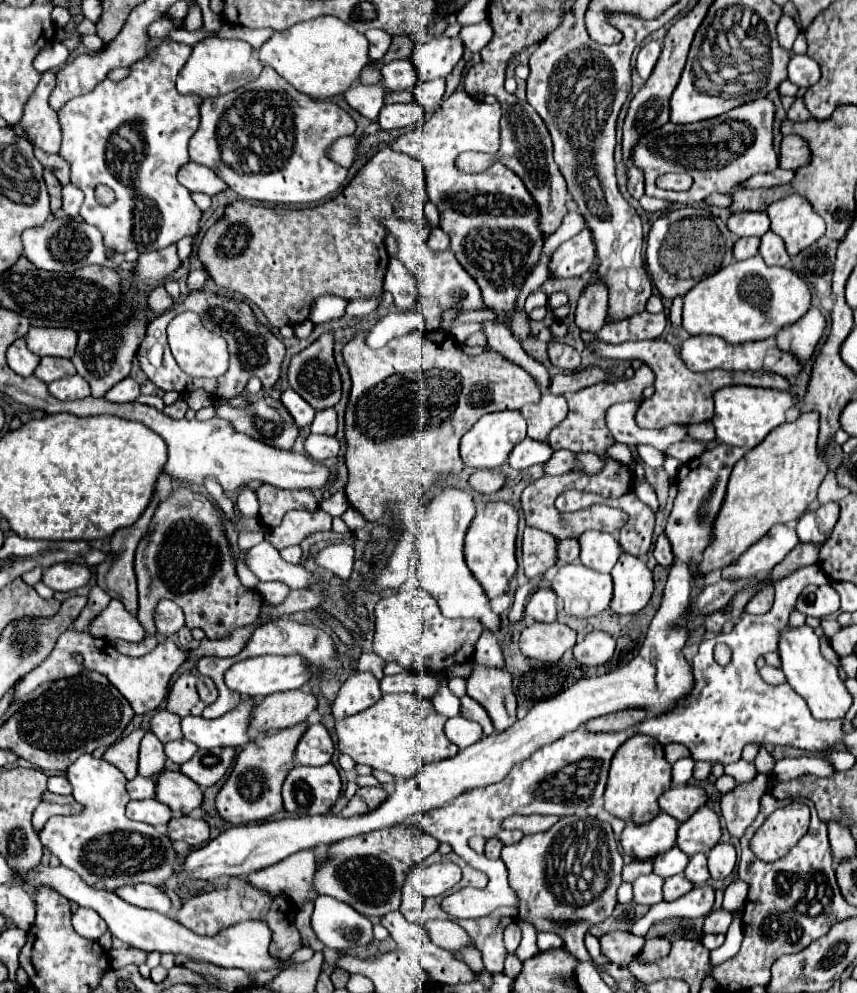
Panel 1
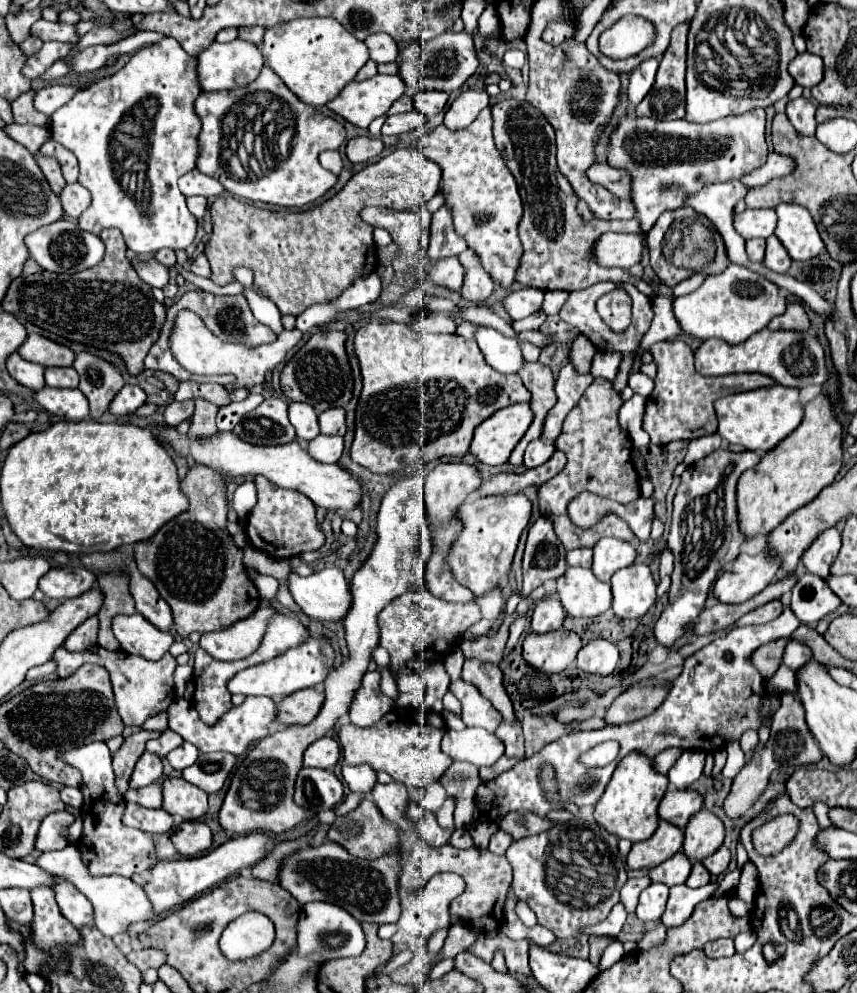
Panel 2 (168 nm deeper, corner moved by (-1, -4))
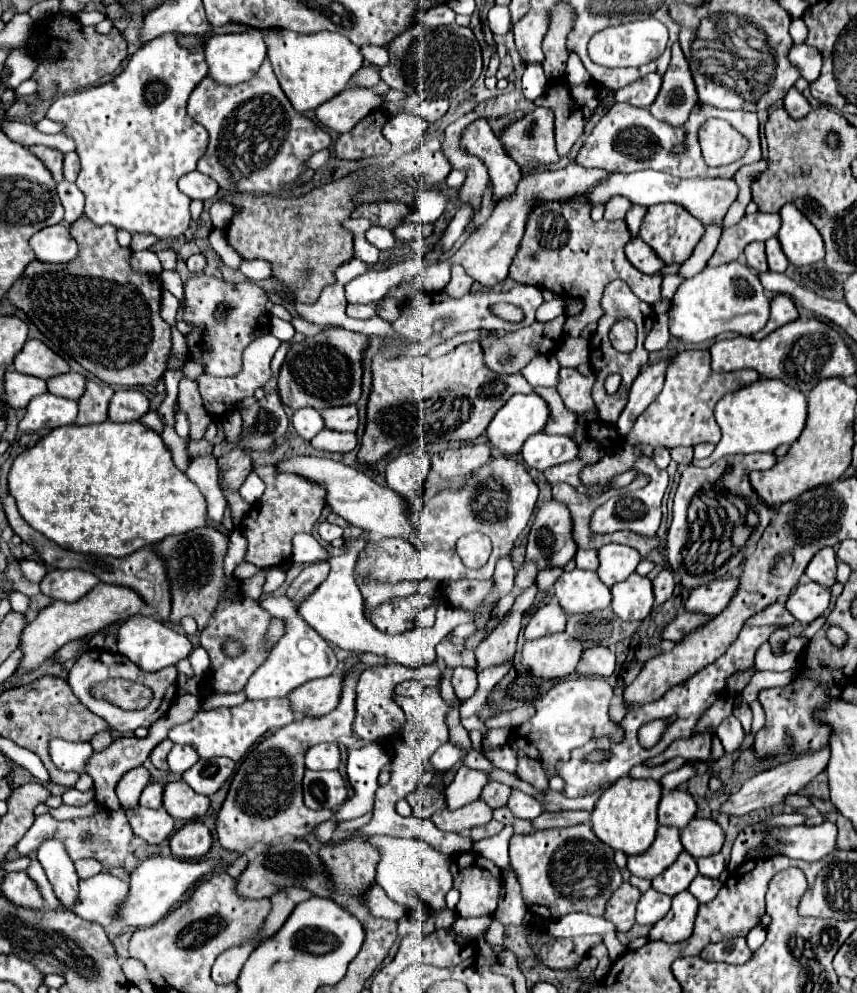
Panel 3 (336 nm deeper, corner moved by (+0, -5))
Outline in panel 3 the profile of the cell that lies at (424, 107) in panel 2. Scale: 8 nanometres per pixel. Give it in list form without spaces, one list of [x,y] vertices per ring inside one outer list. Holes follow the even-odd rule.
[[[423,100],[423,102],[413,110],[413,114],[417,114],[419,118],[423,118],[425,122],[431,124],[431,122],[439,120],[447,110],[449,110],[449,100],[435,100],[435,102]]]

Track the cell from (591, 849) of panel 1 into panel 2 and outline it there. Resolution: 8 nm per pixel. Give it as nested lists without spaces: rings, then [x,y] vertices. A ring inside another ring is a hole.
[[[570,819],[562,825],[554,825],[540,835],[514,841],[506,851],[506,859],[514,869],[512,893],[524,899],[536,913],[538,923],[560,939],[580,937],[584,927],[604,921],[610,909],[620,901],[620,889],[626,883],[626,865],[618,851],[618,839],[596,821]]]

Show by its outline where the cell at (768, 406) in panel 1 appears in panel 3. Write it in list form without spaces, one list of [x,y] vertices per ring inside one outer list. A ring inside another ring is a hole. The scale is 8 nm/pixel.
[[[761,378],[741,390],[725,394],[715,406],[715,420],[721,428],[721,442],[717,444],[711,458],[692,460],[692,464],[702,468],[709,467],[719,458],[729,454],[747,452],[773,452],[781,444],[793,444],[803,432],[807,418],[807,398],[801,390],[787,386],[781,380]]]

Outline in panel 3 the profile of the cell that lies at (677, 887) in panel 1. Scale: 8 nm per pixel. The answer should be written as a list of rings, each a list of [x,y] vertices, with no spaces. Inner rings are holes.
[[[679,892],[673,898],[673,906],[663,920],[659,920],[647,934],[649,942],[663,940],[669,944],[683,942],[693,932],[693,922],[697,914],[697,898],[691,892]]]

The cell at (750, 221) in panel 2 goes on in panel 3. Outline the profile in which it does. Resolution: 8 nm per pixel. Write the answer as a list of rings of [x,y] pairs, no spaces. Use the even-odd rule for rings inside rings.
[[[763,212],[745,214],[739,224],[735,224],[729,230],[723,230],[719,246],[707,264],[721,266],[721,264],[733,262],[743,254],[747,244],[751,244],[755,240],[765,242],[765,240],[777,236],[779,228],[781,228],[779,214],[763,214]]]

